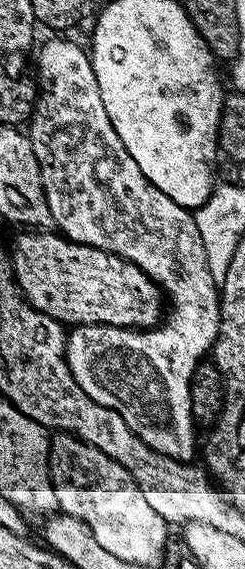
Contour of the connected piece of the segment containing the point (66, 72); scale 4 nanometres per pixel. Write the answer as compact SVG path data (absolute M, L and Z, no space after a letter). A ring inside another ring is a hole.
M71 40L45 41L43 49L39 52L39 80L37 79L37 88L37 99L29 117L29 125L31 124L29 137L32 142L33 152L35 152L40 162L45 198L48 200L49 210L52 211L54 227L75 244L88 244L94 248L104 248L106 252L112 252L129 262L133 262L146 276L150 277L151 280L155 281L163 289L166 299L170 304L169 315L166 319L158 326L146 330L118 328L117 326L105 326L104 324L81 324L72 327L66 333L66 357L69 370L73 374L77 386L81 386L81 390L85 390L85 394L89 394L89 398L93 398L93 402L97 402L101 406L105 406L109 410L121 414L121 418L125 418L125 422L138 434L141 442L145 442L153 450L157 450L162 454L162 456L168 456L174 460L182 460L184 462L194 461L197 456L197 444L195 448L195 428L197 429L197 422L191 417L189 386L191 385L191 379L197 370L197 366L204 363L206 356L203 355L206 352L208 355L214 349L215 340L219 336L219 302L221 299L221 292L217 287L217 281L213 278L213 274L207 265L205 246L201 242L201 234L197 230L195 217L188 209L177 206L177 202L173 202L173 198L169 198L169 194L161 194L161 190L157 190L157 186L153 186L153 182L149 182L149 178L145 178L145 174L141 174L141 166L137 166L137 162L133 162L129 150L125 150L121 138L117 138L117 130L113 130L113 122L109 122L109 114L105 114L105 102L101 102L101 90L97 86L97 74L93 74L91 57L85 51L84 45L82 48L81 45L74 44Z

